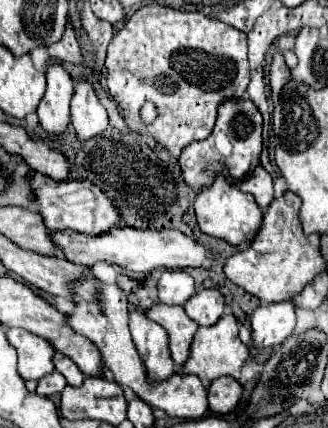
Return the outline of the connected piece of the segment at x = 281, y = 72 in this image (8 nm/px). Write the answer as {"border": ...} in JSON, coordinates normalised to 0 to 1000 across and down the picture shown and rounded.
{"border":[[[841,121],[829,154],[823,154],[823,206],[829,206],[829,215],[848,220],[878,187],[884,187],[884,159],[872,154],[866,131],[854,121]]]}

